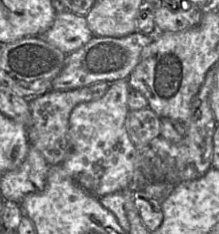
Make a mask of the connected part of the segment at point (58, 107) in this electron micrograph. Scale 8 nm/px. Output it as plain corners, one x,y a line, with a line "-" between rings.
99,81
92,85
67,91
50,90
43,95
29,98
31,122
28,127
28,140
46,159
48,164
58,165
71,152
69,141
69,117
78,104
100,99
105,95
111,83

